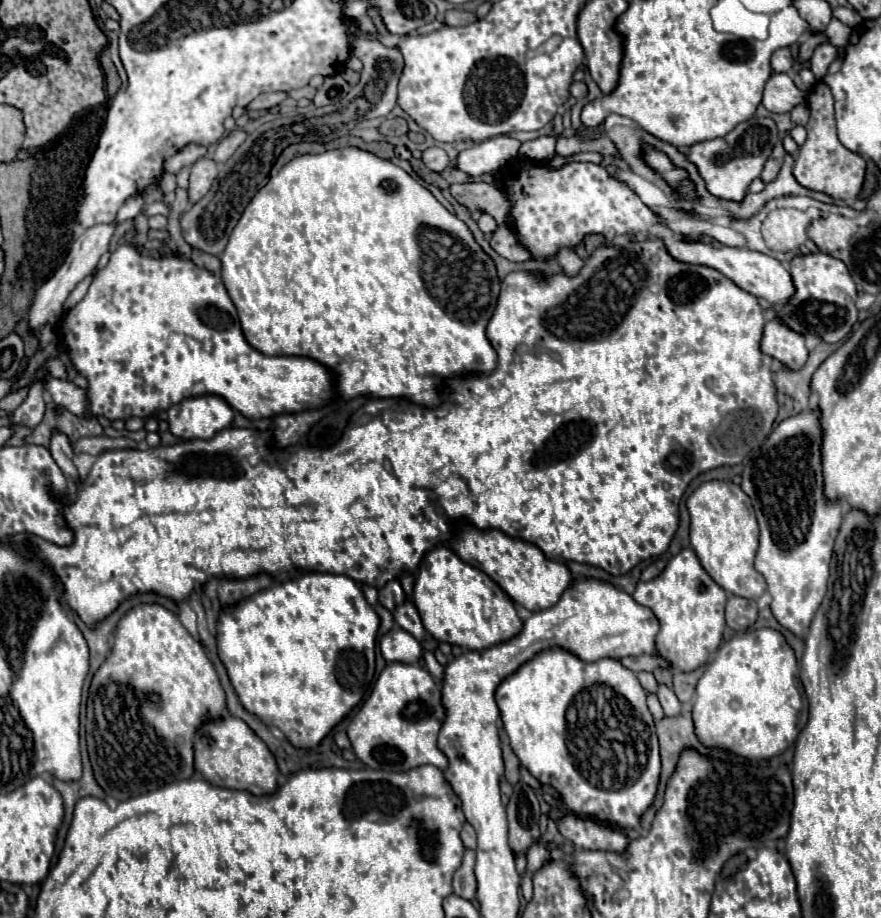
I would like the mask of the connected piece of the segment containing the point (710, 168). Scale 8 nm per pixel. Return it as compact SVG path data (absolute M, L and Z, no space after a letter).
M751 117L743 123L739 123L733 131L729 131L725 137L695 143L687 155L687 159L697 167L699 175L705 181L707 191L717 199L727 199L741 203L747 195L747 189L755 177L761 175L763 165L767 157L771 155L777 137L777 127L771 119L757 119Z

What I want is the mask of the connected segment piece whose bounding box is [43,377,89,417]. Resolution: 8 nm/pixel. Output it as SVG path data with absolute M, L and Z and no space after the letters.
M49 377L43 381L43 387L45 391L51 395L51 399L63 407L67 407L71 413L75 415L87 415L87 397L85 397L85 391L75 387L73 383L69 381L61 381L61 379L55 379L55 377Z

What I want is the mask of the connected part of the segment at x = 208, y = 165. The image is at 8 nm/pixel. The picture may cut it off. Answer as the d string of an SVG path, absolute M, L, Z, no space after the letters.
M203 157L191 167L189 189L187 189L191 203L199 201L209 191L215 177L217 177L217 163L211 157Z

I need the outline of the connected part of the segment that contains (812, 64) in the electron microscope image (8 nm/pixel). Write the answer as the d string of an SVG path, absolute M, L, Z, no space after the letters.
M821 43L821 45L815 47L811 61L809 61L809 69L813 71L815 79L823 79L827 75L827 69L837 55L839 55L839 49L829 45L829 43Z

